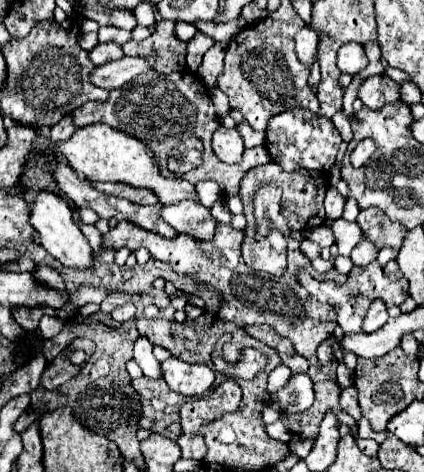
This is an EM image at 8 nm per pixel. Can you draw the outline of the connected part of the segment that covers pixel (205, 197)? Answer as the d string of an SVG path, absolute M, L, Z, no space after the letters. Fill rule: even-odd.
M201 181L195 185L197 189L197 197L199 197L199 203L205 205L205 207L211 207L219 197L221 197L221 191L219 191L219 185L215 181Z

